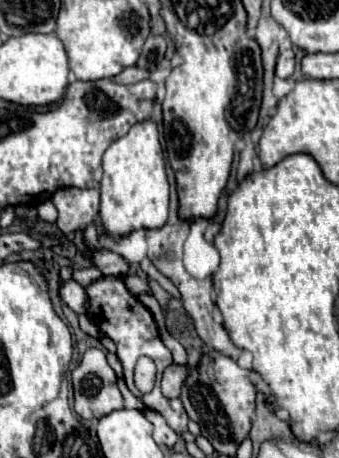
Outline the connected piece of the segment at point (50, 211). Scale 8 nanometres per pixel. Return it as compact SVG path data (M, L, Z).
M49 200L37 206L37 214L39 214L39 218L43 218L47 222L55 222L57 220L57 210L55 210L53 202L49 202Z

